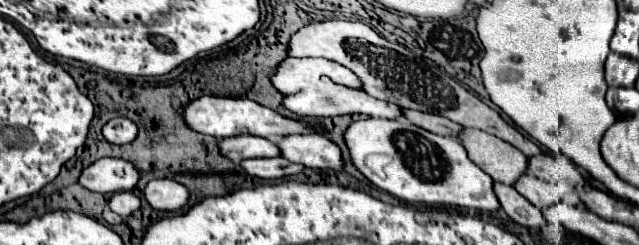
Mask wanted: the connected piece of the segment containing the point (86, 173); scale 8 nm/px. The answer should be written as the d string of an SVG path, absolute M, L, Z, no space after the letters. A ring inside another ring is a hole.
M98 159L90 167L82 169L78 183L88 191L116 193L132 191L140 179L138 169L124 159Z

